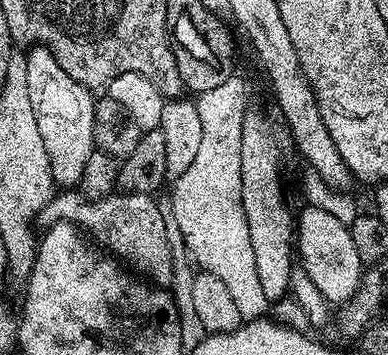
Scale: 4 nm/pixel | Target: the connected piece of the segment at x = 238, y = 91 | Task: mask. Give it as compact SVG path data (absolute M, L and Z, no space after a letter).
M231 77L224 85L216 85L216 89L201 92L196 99L200 121L204 125L204 133L200 140L200 150L192 165L179 179L173 180L174 196L170 199L172 223L178 226L178 235L187 242L190 258L202 271L212 273L212 277L220 277L221 283L228 289L236 309L240 309L243 320L261 319L267 314L268 300L260 289L260 277L256 277L256 261L252 258L252 241L248 241L248 221L244 221L244 205L240 197L240 145L242 144L242 122L248 114L246 107L246 87Z

